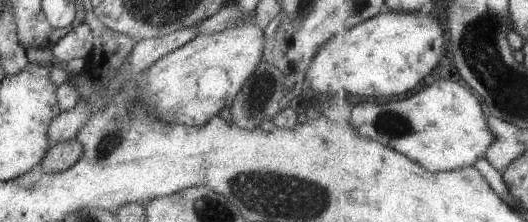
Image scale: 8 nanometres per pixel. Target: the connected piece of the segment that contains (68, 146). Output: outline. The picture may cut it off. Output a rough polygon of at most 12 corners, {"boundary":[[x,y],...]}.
{"boundary":[[74,138],[59,141],[44,154],[41,172],[56,174],[83,154]]}

